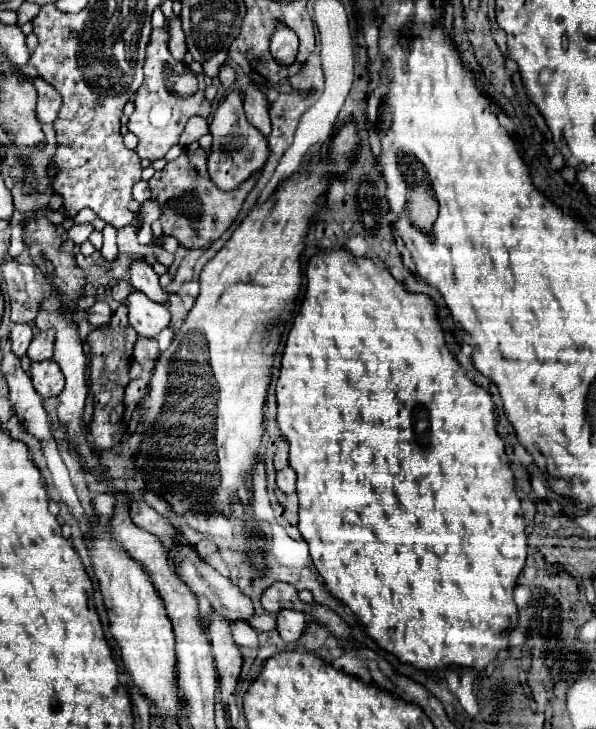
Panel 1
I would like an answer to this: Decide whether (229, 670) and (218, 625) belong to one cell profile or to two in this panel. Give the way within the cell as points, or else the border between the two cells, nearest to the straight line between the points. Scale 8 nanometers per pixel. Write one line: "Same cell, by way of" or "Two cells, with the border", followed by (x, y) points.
Same cell, by way of (221, 648)

